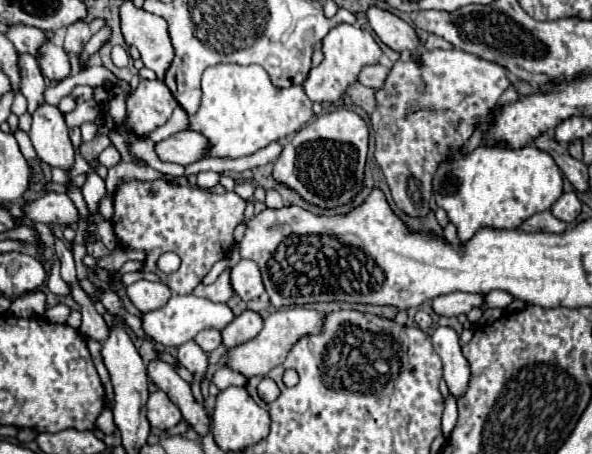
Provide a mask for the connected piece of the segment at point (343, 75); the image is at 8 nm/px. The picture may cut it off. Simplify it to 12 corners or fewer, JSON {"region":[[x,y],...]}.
{"region":[[362,27],[322,39],[324,61],[304,81],[310,101],[334,103],[382,57]]}

